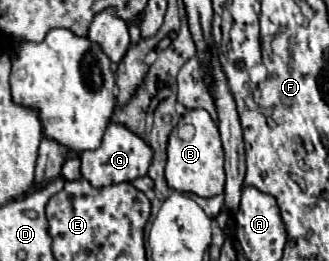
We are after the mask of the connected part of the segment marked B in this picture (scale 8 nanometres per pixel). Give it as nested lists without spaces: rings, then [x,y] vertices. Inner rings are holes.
[[[201,108],[189,110],[181,117],[176,128],[177,130],[173,130],[169,136],[169,146],[167,146],[167,166],[165,166],[167,184],[173,190],[197,194],[201,198],[211,198],[211,196],[223,194],[223,188],[225,188],[225,172],[223,172],[225,154],[223,154],[217,124],[209,116],[209,112],[201,110]]]

